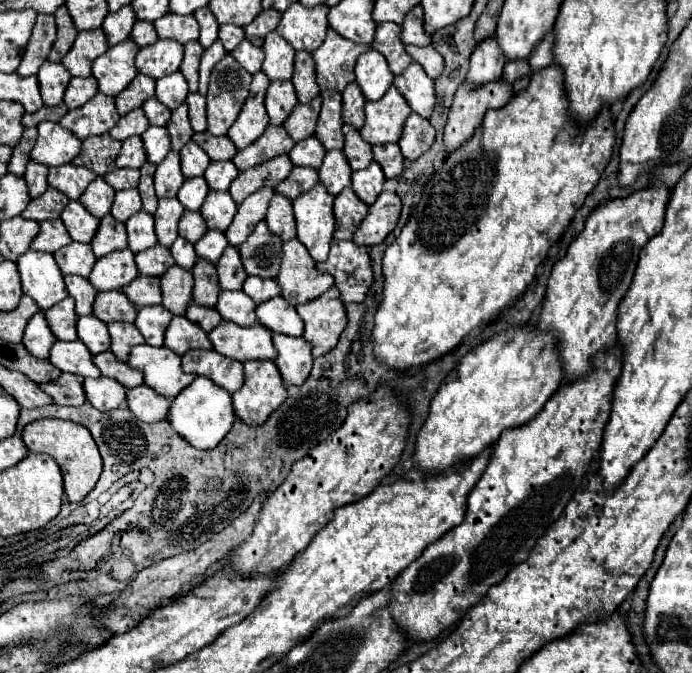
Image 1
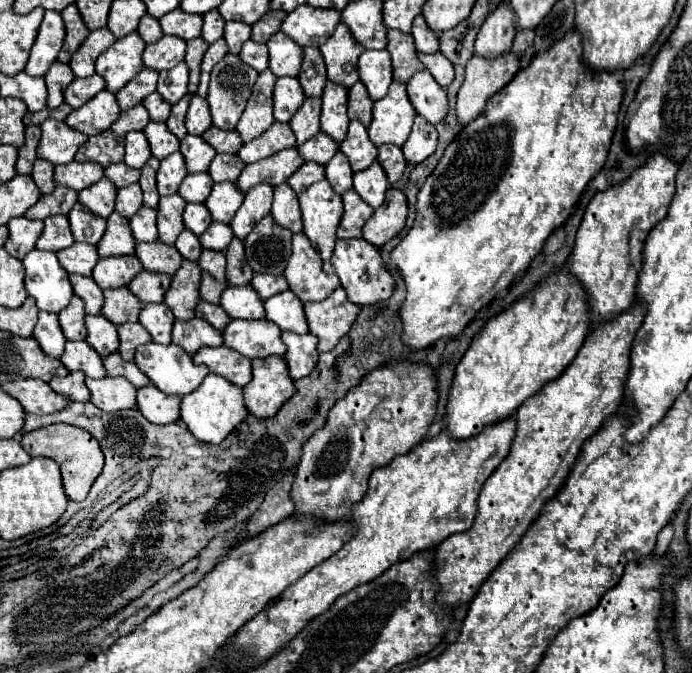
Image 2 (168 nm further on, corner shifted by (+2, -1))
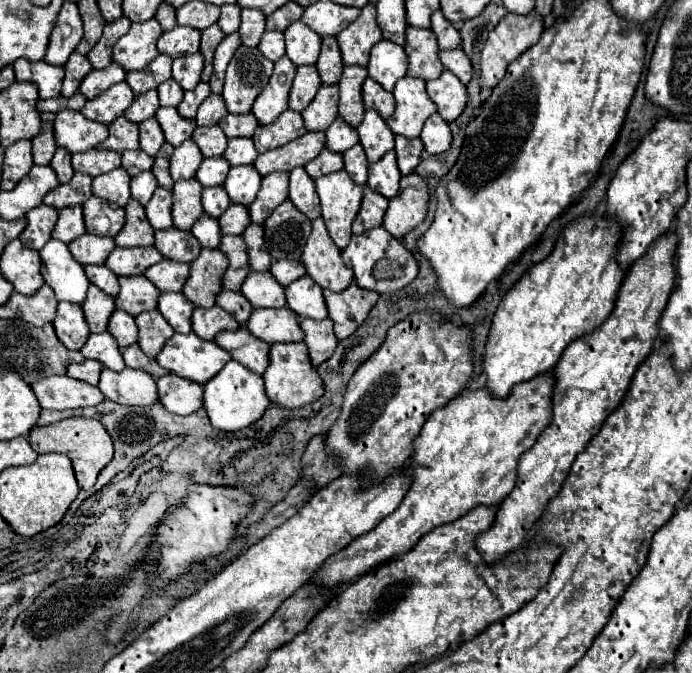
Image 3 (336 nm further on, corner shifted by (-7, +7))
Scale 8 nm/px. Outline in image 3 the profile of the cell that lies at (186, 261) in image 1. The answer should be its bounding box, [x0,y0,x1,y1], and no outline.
[192,213,222,249]

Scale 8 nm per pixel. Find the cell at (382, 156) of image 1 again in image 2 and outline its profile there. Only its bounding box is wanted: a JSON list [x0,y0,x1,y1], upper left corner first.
[377,145,407,183]

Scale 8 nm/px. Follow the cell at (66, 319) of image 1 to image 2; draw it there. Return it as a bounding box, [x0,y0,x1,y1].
[59,295,87,341]

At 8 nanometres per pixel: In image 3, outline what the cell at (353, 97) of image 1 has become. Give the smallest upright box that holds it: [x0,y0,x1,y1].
[362,79,396,119]

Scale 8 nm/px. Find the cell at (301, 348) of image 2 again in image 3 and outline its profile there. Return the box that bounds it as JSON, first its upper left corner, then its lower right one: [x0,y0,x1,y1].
[300,317,338,367]

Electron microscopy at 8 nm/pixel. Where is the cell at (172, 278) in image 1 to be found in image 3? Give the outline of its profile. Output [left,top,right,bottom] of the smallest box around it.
[182,249,228,307]

